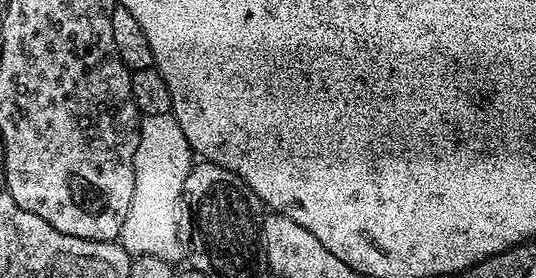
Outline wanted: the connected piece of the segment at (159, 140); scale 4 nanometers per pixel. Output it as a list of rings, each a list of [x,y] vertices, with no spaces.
[[[148,115],[141,120],[134,158],[132,205],[124,217],[120,246],[127,255],[151,255],[173,260],[179,254],[178,217],[182,186],[192,166],[192,152],[184,129],[169,115]]]

